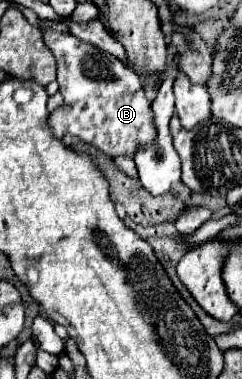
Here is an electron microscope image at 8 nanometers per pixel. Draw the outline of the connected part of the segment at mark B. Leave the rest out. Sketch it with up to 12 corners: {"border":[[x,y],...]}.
{"border":[[44,31],[64,97],[48,117],[110,159],[158,139],[142,79]]}

